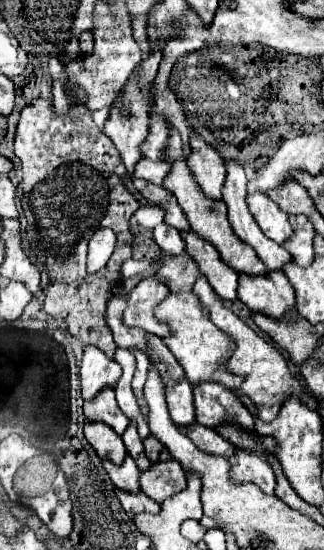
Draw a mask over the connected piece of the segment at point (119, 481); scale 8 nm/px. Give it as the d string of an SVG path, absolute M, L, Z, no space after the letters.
M130 455L126 457L126 461L122 465L114 465L110 461L104 461L104 469L118 489L128 491L132 495L140 493L140 469L136 467L134 459L130 459Z

